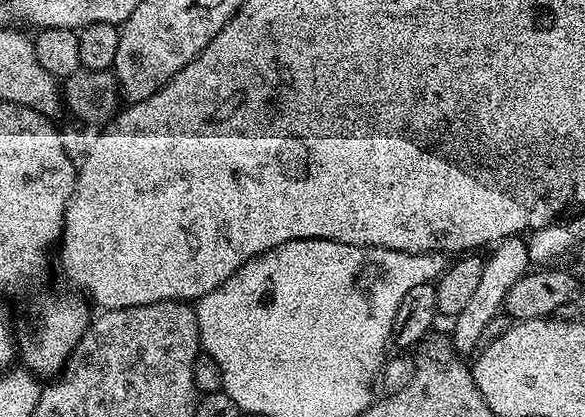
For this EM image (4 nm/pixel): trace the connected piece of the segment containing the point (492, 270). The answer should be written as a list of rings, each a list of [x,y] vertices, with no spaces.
[[[516,236],[501,240],[488,254],[491,255],[486,255],[481,280],[475,289],[474,295],[467,301],[465,309],[453,320],[455,331],[452,332],[449,342],[463,356],[467,356],[470,350],[475,352],[480,349],[485,324],[489,324],[489,320],[493,320],[493,316],[501,313],[504,309],[506,293],[509,292],[509,288],[521,280],[523,274],[529,270],[527,243],[522,237]]]

